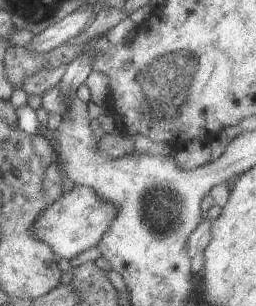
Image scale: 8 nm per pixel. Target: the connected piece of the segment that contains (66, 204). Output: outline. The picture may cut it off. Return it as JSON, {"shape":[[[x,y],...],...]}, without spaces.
{"shape":[[[77,185],[42,214],[35,223],[35,236],[46,242],[62,259],[76,256],[97,246],[110,231],[111,224],[118,217],[119,207],[105,200],[94,188]]]}

